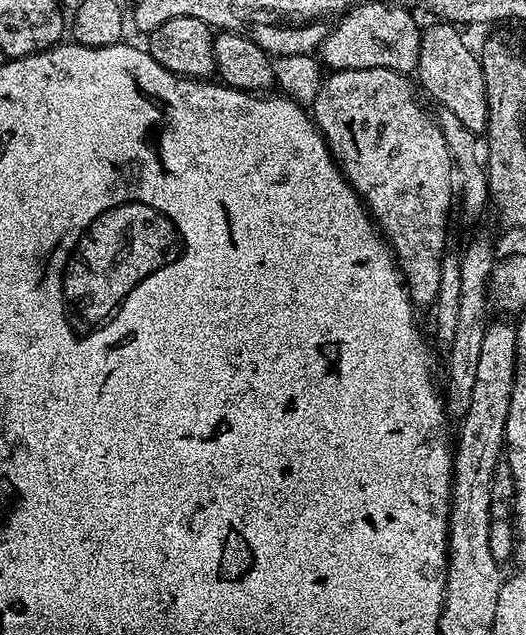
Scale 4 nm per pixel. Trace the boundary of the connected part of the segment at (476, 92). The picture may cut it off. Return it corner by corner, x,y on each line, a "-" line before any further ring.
445,21
426,29
422,34
418,63
415,67
417,82
438,103
443,110
456,114
461,123
474,134
481,134
487,125
487,95
484,89
482,63
479,56
466,45
463,37
458,33
459,28

